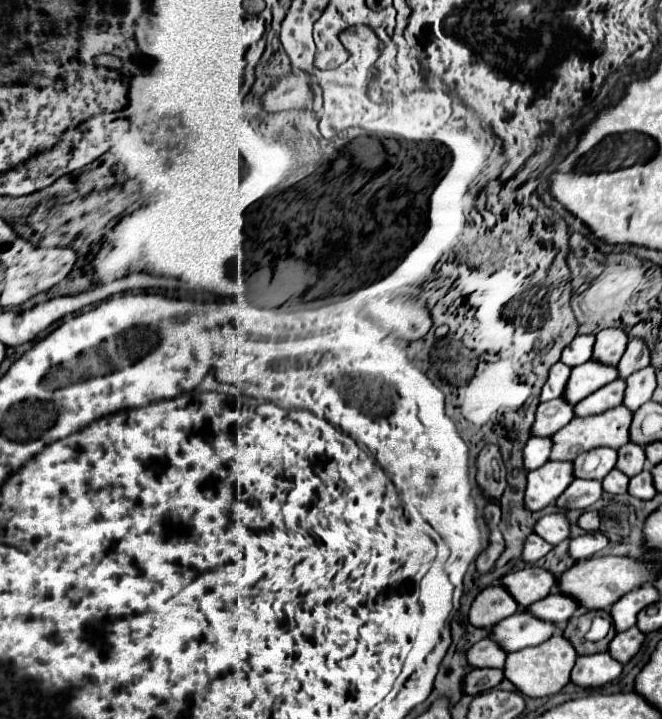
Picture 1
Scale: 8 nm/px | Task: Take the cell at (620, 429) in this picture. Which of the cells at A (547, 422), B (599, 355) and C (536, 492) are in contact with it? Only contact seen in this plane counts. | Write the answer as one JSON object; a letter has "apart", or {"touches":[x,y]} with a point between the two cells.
{"A":{"touches":[562,426]},"B":"apart","C":{"touches":[560,460]}}

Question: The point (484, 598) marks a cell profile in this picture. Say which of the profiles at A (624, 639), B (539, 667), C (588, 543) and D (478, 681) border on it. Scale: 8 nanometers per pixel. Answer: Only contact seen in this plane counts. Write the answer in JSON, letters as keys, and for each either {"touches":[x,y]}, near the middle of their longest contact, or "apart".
{"A":"apart","B":"apart","C":"apart","D":"apart"}

